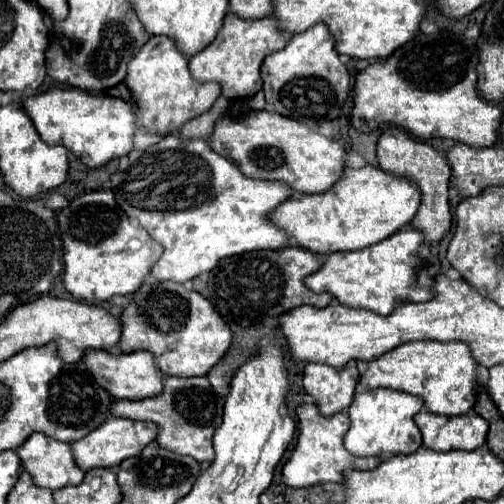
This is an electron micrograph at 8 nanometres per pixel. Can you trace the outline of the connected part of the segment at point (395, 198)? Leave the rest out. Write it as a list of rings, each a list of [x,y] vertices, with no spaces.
[[[376,166],[346,168],[344,178],[322,194],[292,196],[272,210],[272,222],[294,238],[300,248],[308,248],[318,256],[340,250],[360,250],[372,246],[404,228],[414,218],[420,204],[418,188],[406,178],[392,176]]]

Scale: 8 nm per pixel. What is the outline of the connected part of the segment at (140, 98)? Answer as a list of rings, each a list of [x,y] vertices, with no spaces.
[[[152,36],[140,54],[132,58],[128,64],[126,74],[126,86],[132,94],[134,106],[136,106],[136,118],[138,126],[146,128],[156,134],[174,134],[178,132],[188,120],[198,118],[210,110],[214,100],[220,96],[220,86],[206,82],[192,82],[192,76],[188,72],[188,58],[180,54],[174,46],[174,42],[166,36]]]

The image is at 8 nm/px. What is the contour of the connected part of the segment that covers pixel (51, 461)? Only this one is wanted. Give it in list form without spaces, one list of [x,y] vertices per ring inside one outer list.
[[[36,432],[16,452],[22,468],[40,488],[60,490],[84,480],[84,472],[72,460],[72,450],[66,442],[58,442]]]

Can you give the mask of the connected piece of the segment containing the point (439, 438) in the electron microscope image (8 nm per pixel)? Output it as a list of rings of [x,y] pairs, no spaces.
[[[426,410],[414,416],[422,432],[422,442],[430,450],[476,450],[486,442],[488,422],[476,414],[438,416]]]

